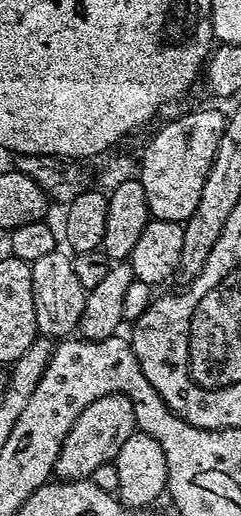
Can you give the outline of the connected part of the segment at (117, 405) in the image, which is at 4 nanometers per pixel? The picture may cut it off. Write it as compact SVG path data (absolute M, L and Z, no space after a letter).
M109 394L105 398L92 400L81 418L73 422L73 430L69 430L69 438L61 446L61 454L55 463L54 475L61 480L81 480L89 478L97 466L112 463L117 458L121 446L137 430L133 402L127 396Z

